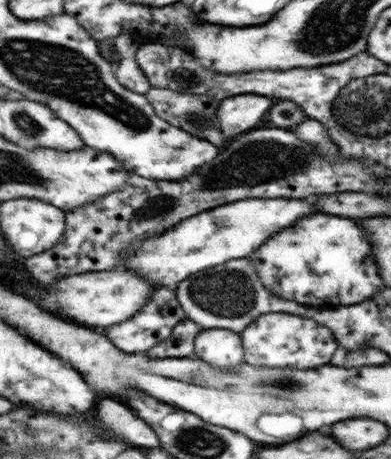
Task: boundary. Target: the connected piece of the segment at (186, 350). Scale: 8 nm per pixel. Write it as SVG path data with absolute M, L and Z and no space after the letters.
M187 319L181 324L175 325L172 335L155 345L155 349L147 349L146 353L149 355L149 359L153 359L153 357L159 357L159 359L165 359L165 357L191 358L194 339L200 331L197 324Z

